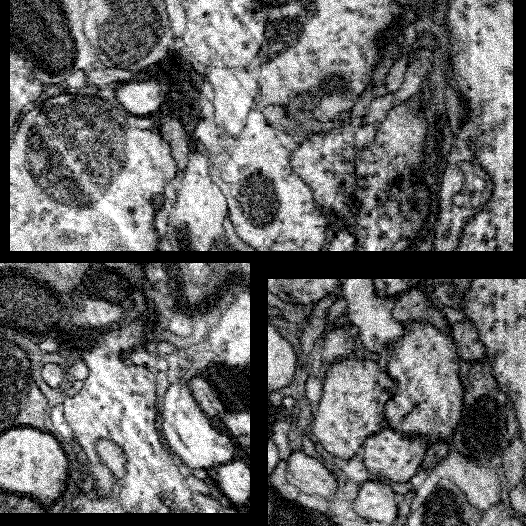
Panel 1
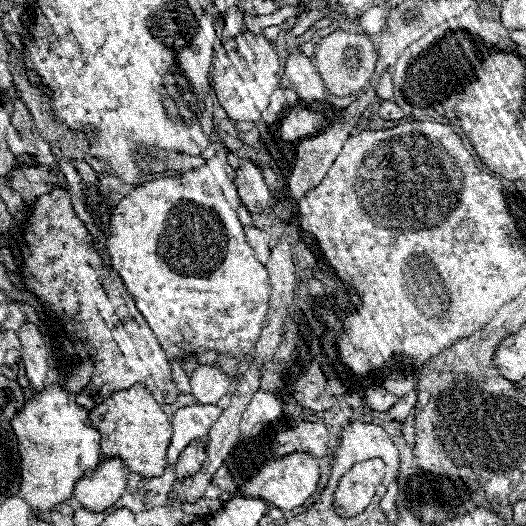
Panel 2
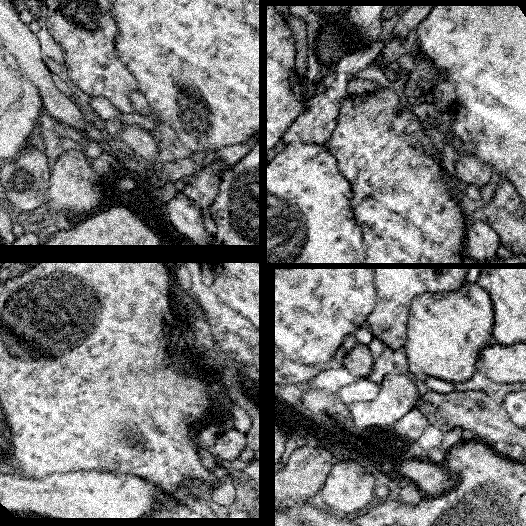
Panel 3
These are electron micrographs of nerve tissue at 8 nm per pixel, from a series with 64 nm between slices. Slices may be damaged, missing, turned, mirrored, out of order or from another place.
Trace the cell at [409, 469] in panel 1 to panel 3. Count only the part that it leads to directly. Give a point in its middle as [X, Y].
[518, 364]

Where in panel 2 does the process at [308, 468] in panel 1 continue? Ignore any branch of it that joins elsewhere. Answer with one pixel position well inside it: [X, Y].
[193, 458]

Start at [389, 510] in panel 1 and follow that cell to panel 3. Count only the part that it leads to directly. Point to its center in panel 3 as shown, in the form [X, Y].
[521, 408]

